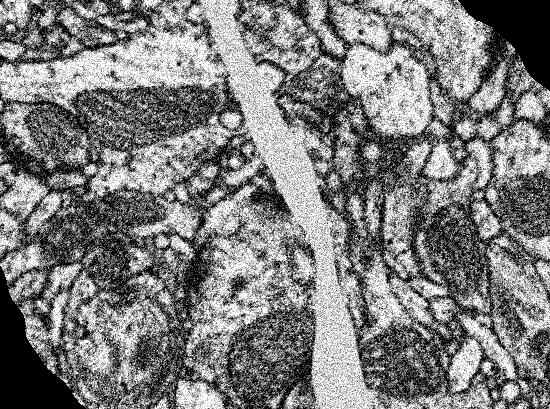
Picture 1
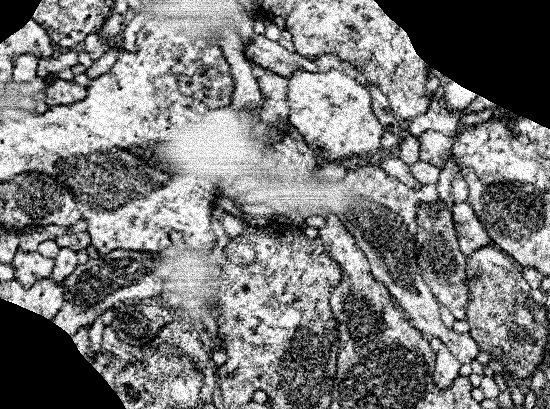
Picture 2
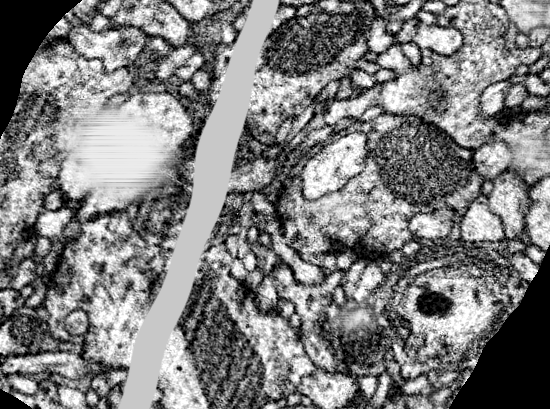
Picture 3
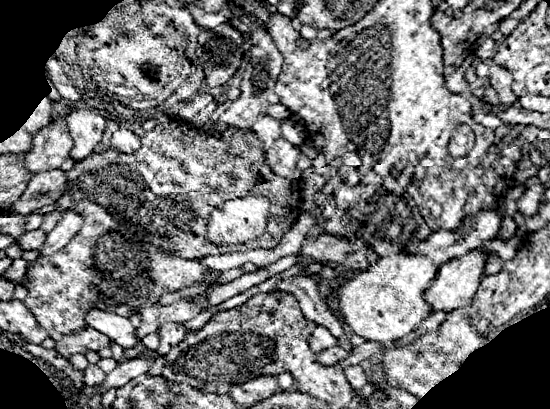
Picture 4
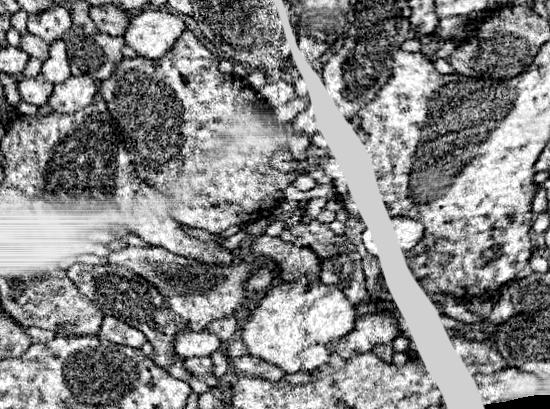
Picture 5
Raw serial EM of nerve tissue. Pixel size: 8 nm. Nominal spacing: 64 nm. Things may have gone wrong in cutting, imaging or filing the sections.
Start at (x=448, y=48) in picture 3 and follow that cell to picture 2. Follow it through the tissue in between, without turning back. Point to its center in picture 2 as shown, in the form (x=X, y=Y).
(x=447, y=366)

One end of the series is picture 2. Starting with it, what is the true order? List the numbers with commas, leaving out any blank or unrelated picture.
2, 5, 1, 4, 3

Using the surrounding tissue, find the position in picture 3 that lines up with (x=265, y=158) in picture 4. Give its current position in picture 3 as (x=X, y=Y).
(x=280, y=251)

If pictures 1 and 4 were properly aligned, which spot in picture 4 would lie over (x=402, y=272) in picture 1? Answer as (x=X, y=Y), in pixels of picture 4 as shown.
(x=223, y=304)

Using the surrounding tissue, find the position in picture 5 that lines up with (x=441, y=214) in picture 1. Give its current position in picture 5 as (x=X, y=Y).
(x=155, y=308)

